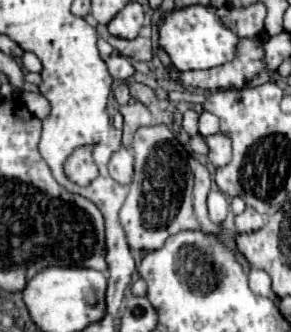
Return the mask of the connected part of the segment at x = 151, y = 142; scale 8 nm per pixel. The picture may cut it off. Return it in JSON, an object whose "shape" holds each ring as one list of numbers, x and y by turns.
{"shape":[[168,125,140,127,132,139,132,153,134,177,128,185,128,199,120,211,130,251,160,249,168,235,186,229,204,229,212,235,220,231,220,225,214,225,206,211,204,197,210,189,210,175,200,161,190,157]]}

